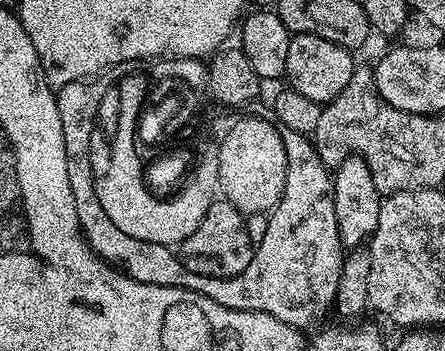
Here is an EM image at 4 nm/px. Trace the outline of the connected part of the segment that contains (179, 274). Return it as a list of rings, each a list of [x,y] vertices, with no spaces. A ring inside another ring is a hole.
[[[282,128],[280,136],[284,141],[290,173],[287,196],[283,199],[278,214],[270,211],[265,217],[255,216],[255,230],[251,230],[247,236],[187,236],[183,240],[179,238],[167,252],[159,250],[159,246],[143,246],[143,242],[131,242],[131,238],[127,238],[127,234],[119,234],[119,230],[115,230],[111,222],[91,222],[91,214],[83,214],[83,210],[77,210],[79,229],[91,245],[91,249],[104,262],[128,274],[135,282],[158,286],[183,286],[186,290],[195,290],[207,298],[217,300],[217,304],[225,308],[265,312],[296,328],[311,326],[327,309],[330,311],[335,305],[335,293],[338,278],[341,276],[345,247],[337,232],[337,212],[333,208],[332,171],[321,160],[321,156],[317,156],[315,143],[308,135],[293,132],[293,128]]]

